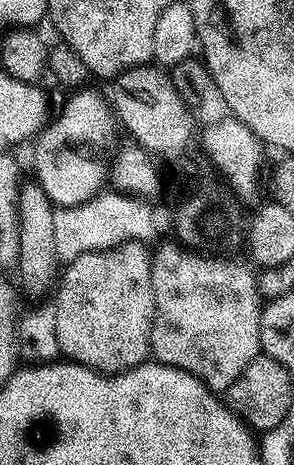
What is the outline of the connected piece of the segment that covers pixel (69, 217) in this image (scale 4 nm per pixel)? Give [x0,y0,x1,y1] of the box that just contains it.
[54,189,157,265]

